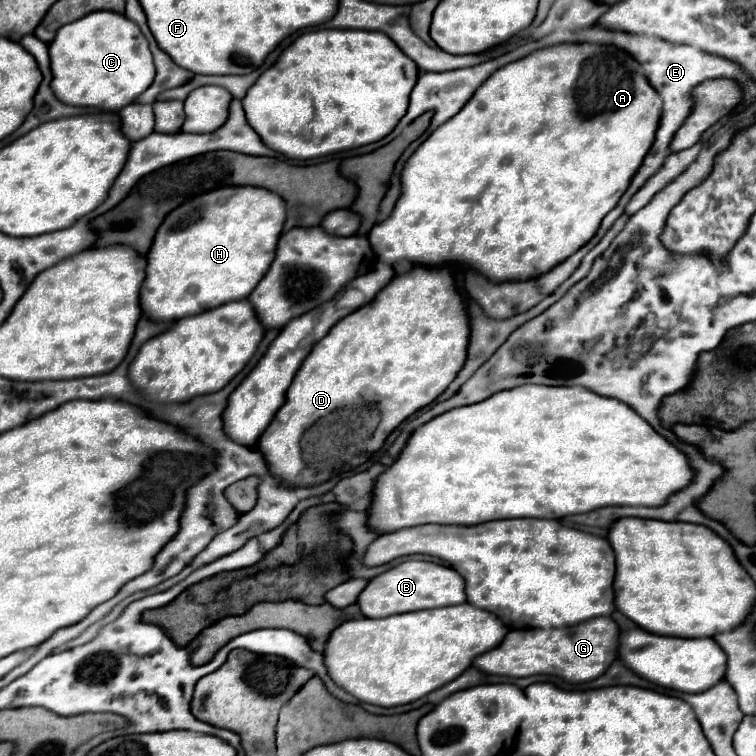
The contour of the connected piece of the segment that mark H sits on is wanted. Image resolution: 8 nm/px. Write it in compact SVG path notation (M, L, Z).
M252 186L218 188L172 210L146 256L146 278L140 288L144 316L154 322L174 322L248 298L274 260L284 218L284 200Z

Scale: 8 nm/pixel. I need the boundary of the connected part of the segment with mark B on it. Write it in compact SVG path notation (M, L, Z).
M418 560L402 562L386 570L384 574L372 578L368 586L362 590L362 594L358 596L360 610L368 618L386 618L394 614L452 606L452 604L462 604L462 602L466 602L464 580L456 570L436 564L436 562L418 562Z

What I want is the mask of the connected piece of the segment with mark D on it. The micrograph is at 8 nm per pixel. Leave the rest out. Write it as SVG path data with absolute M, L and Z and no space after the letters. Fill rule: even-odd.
M414 266L412 272L396 276L374 302L340 320L302 362L286 392L284 406L256 444L268 470L284 488L306 488L364 464L400 422L448 388L466 360L466 346L468 316L450 268Z

